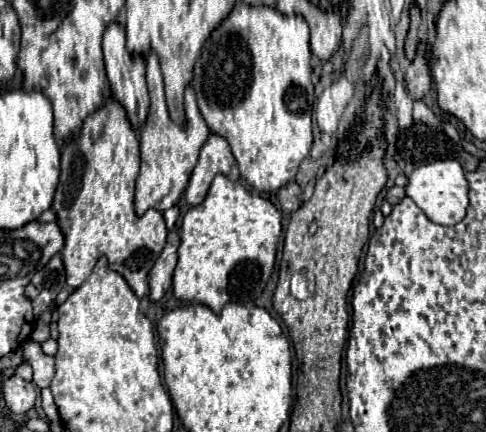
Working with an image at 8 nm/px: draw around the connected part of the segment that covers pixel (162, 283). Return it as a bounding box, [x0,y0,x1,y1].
[150,231,180,301]

